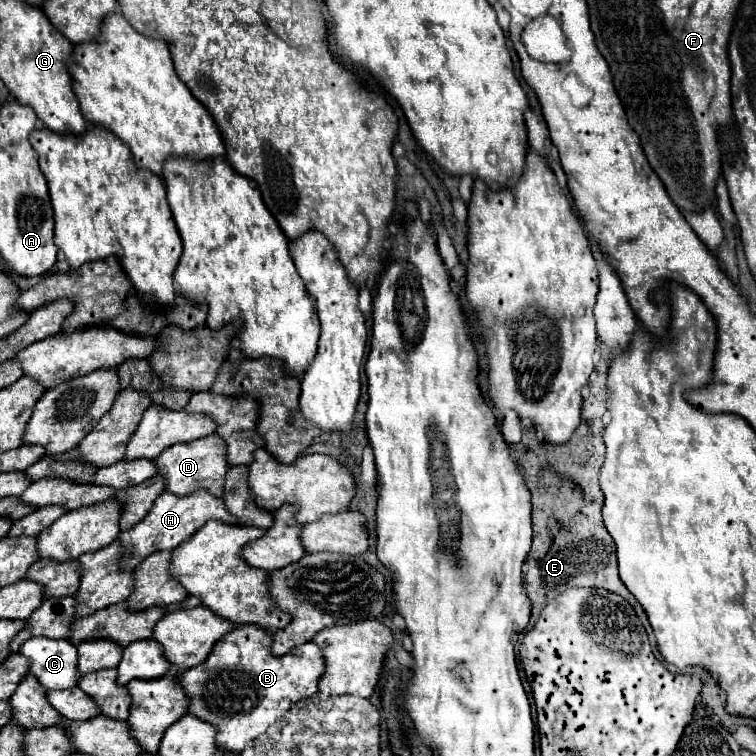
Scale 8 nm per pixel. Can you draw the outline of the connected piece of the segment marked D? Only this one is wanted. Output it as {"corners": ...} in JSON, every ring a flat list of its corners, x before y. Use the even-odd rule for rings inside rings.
{"corners":[[208,435,192,443,178,443,176,447,168,447,168,451,162,451,154,459,154,465,158,475,164,477,166,491,178,497,192,495,194,491,200,489,206,489,214,497,220,497,220,487,228,471,228,463,224,463,224,451,220,451,220,443,216,443,216,435]]}

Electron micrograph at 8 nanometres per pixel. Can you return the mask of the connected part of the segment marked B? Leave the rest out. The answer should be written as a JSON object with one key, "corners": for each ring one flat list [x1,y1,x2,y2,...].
{"corners":[[234,627,224,639,216,641,204,663,184,671,178,679,190,701,186,713,216,727,216,747,220,751,242,751,248,741,276,723,294,703,318,691,318,679,324,673,320,649,304,643,282,657,274,657,270,643,272,635,262,627]]}

